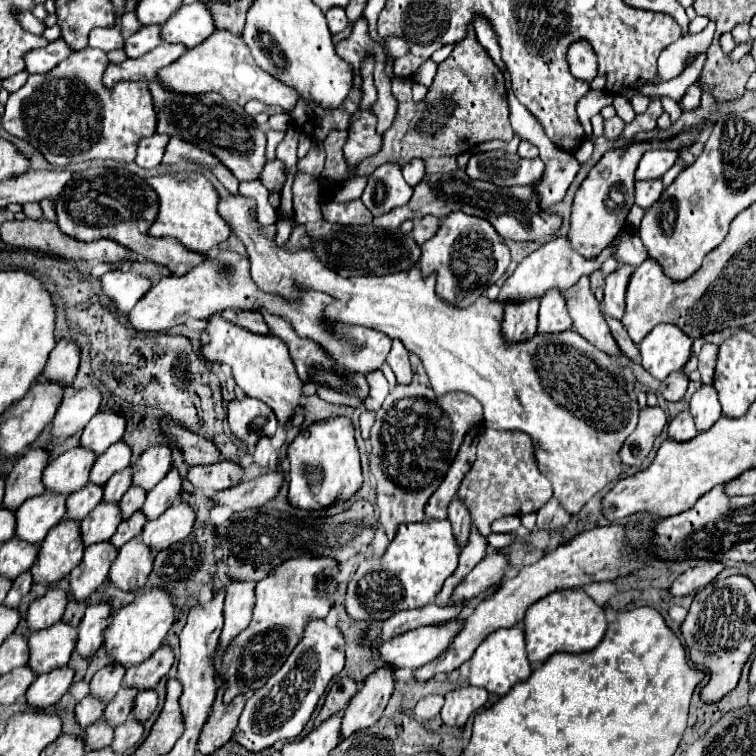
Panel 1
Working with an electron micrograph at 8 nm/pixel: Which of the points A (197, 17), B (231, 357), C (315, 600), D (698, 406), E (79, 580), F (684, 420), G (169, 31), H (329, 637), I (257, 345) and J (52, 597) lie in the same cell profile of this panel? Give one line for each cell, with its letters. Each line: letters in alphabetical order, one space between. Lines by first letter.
A G
B I
C
D
E
F
H
J

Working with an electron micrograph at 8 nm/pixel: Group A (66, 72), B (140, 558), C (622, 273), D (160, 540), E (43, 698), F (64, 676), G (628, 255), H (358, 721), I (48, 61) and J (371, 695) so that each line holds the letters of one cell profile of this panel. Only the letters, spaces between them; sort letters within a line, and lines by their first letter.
A
B
C
D
E F
G
H J
I

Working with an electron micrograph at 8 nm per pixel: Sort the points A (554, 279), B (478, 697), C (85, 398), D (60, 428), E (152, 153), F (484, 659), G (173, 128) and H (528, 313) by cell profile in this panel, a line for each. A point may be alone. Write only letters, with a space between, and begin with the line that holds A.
A
B
C D
E
F
G
H

